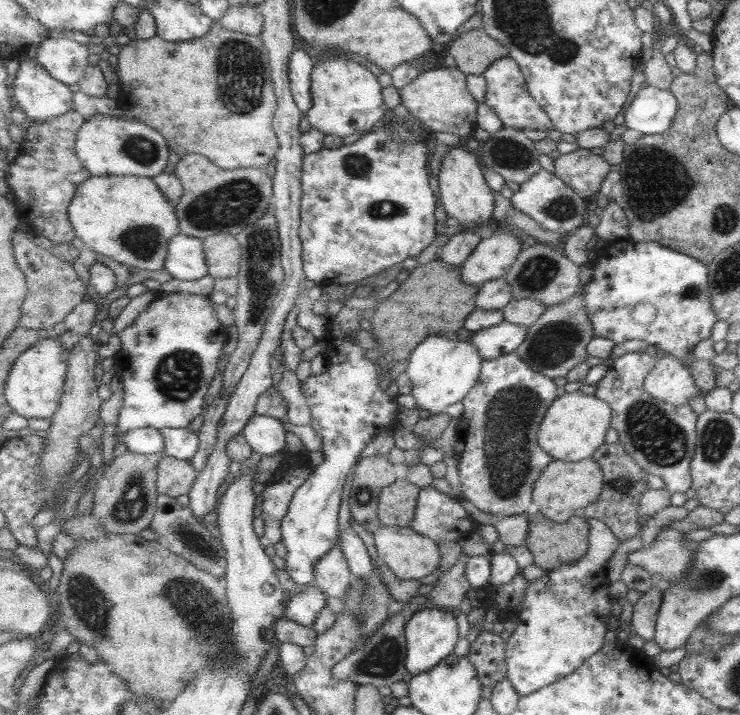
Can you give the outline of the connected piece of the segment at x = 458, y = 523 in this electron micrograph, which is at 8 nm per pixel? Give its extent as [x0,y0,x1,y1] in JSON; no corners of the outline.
[411,485,476,541]

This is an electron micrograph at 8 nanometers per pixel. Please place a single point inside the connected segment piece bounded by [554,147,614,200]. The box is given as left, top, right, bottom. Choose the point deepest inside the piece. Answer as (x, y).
(583, 170)

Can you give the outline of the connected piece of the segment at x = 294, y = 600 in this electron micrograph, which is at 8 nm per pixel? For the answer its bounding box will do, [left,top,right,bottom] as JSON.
[286,583,327,625]

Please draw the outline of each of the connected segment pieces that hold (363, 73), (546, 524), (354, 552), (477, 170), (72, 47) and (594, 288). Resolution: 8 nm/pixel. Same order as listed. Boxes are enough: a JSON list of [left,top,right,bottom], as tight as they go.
[[306,52,388,137],[525,511,591,571],[337,502,373,579],[438,143,495,231],[36,34,90,85],[582,238,718,362]]

